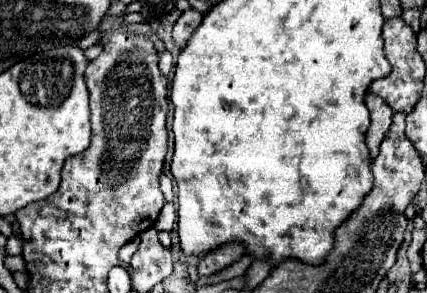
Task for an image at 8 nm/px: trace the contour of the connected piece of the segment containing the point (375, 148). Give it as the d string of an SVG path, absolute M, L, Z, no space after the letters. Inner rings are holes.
M371 92L365 96L365 104L367 104L369 114L371 114L371 124L369 124L369 130L365 134L365 142L367 142L371 158L375 158L379 152L379 144L381 144L381 140L391 124L393 110L379 96L375 96Z

